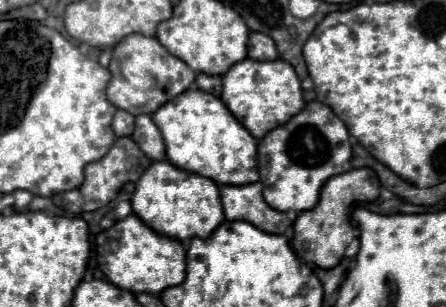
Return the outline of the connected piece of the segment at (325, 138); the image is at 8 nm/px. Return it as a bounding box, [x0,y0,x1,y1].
[259,100,351,212]

